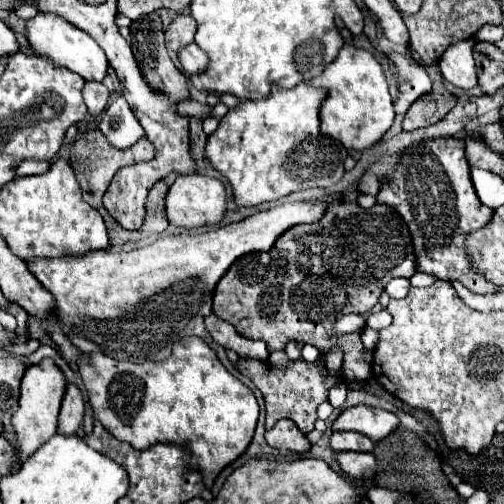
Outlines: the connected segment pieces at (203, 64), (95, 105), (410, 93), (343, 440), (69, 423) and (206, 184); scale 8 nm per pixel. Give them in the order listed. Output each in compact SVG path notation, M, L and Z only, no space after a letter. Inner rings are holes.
M191 43L185 49L181 49L179 61L181 61L183 71L187 75L199 75L199 73L203 73L209 67L209 55L195 43Z
M85 83L83 99L89 107L89 115L97 117L107 107L107 103L111 99L111 91L103 83Z
M391 55L391 61L399 73L399 99L395 103L395 113L405 113L421 95L431 93L431 79L427 71L407 55Z
M345 431L345 433L333 433L331 435L331 449L341 453L341 451L367 451L371 453L375 443L355 431Z
M75 383L67 385L65 397L63 397L63 405L61 405L61 413L59 413L59 433L75 433L83 421L85 415L85 401L83 401L83 393Z
M179 175L167 191L167 219L177 227L203 227L219 223L227 213L225 185L215 177L205 175Z

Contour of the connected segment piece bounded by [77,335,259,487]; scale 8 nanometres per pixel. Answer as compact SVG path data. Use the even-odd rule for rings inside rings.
M195 335L175 341L171 357L165 361L131 363L117 361L103 353L83 353L77 361L77 367L97 419L105 427L109 427L119 441L127 441L139 451L145 447L153 447L155 443L179 443L189 447L193 463L199 467L203 483L207 487L213 485L219 471L235 461L253 439L259 417L259 405L253 391L235 375L231 375L219 361L217 353Z

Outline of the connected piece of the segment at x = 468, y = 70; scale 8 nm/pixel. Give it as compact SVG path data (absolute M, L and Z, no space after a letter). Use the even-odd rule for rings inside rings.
M473 39L453 43L439 59L441 75L461 89L473 89L477 85L473 49L476 42Z

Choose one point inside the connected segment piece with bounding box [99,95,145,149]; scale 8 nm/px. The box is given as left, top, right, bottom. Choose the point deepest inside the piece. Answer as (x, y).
(119, 124)

